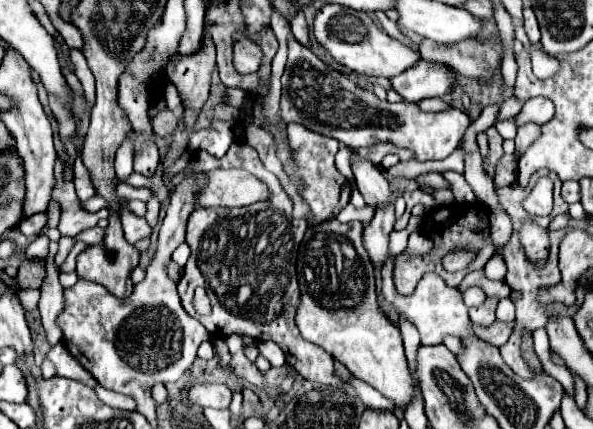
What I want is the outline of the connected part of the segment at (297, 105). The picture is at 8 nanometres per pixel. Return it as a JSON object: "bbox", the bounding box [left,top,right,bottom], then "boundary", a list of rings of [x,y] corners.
{"bbox":[280,35,470,161],"boundary":[[[288,35],[288,61],[282,75],[280,117],[284,125],[300,123],[310,131],[334,137],[352,149],[368,147],[376,141],[392,141],[398,147],[414,151],[418,161],[448,157],[458,147],[470,125],[468,115],[456,107],[448,107],[438,113],[422,113],[408,101],[380,101],[372,91],[362,89],[342,71],[322,63],[308,47],[300,45],[294,35]]]}

